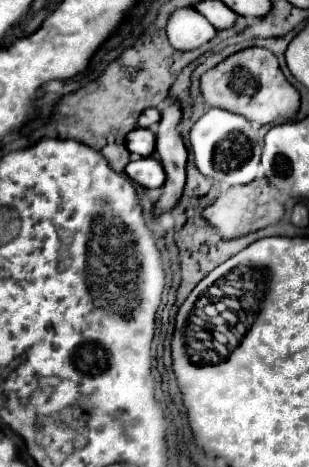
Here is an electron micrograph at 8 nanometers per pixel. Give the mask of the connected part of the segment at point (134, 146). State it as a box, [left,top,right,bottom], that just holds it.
[126,129,156,157]

